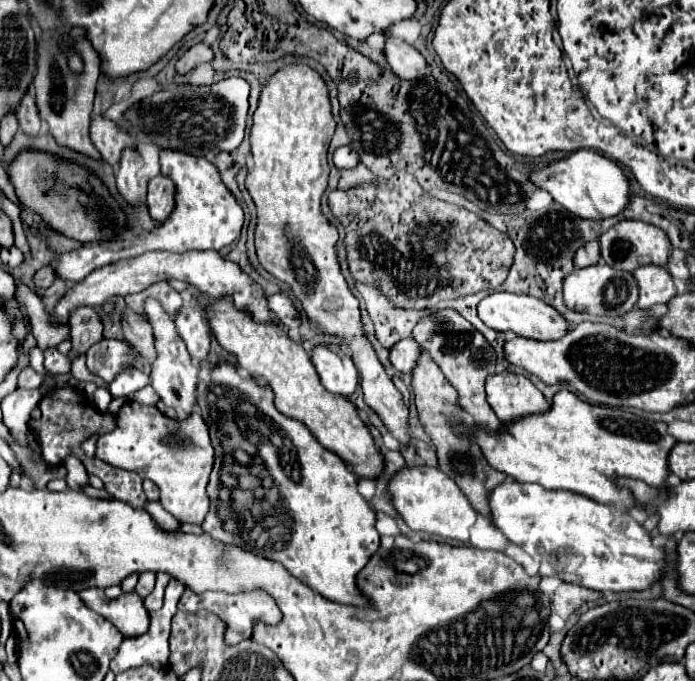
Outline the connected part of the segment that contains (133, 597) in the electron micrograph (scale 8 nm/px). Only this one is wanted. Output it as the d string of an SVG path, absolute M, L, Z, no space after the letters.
M89 588L79 594L89 608L105 616L111 624L119 628L123 636L141 636L149 630L149 612L143 606L143 598L137 592L121 594L119 598L107 600L101 588Z

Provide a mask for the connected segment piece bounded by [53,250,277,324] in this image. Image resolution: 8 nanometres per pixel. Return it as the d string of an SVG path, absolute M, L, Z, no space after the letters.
M153 250L153 252L145 252L137 258L119 260L115 264L97 268L85 280L81 280L73 290L69 290L65 298L59 300L59 304L53 310L53 316L59 322L67 322L69 312L73 312L79 306L97 306L97 304L103 304L111 296L137 294L137 292L149 288L151 284L155 284L159 280L169 280L169 278L183 280L183 282L199 288L199 292L203 296L211 298L213 302L231 296L233 306L241 308L241 310L247 310L253 316L253 322L277 324L273 312L269 312L267 294L263 292L263 288L257 282L253 282L253 278L247 272L243 272L239 264L227 260L221 252L213 252L213 250L211 252L181 252L181 254L165 252L165 250Z

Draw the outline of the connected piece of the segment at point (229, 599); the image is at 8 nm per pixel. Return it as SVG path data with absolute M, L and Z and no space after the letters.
M185 590L179 600L179 610L195 614L201 608L215 612L225 622L225 626L229 626L225 630L225 642L229 642L229 644L239 644L241 640L249 638L255 620L263 620L265 624L277 624L281 620L281 612L279 612L275 600L263 590L253 590L253 592L243 592L243 594L219 594L219 592L193 594L191 590Z

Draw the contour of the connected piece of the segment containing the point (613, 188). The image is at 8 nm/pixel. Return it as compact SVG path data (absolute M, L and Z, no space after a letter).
M577 150L567 158L545 166L531 178L539 188L547 188L555 202L585 220L605 220L621 214L631 204L629 180L623 170L607 156L593 150Z

